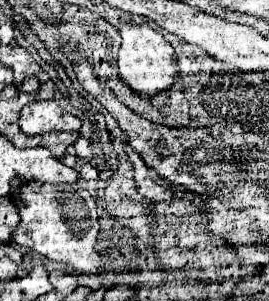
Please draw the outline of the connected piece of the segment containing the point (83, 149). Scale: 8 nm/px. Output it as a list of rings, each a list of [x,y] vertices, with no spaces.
[[[78,138],[78,144],[74,144],[74,150],[76,150],[76,156],[80,156],[80,158],[84,158],[84,160],[88,160],[88,162],[94,162],[90,140]]]

